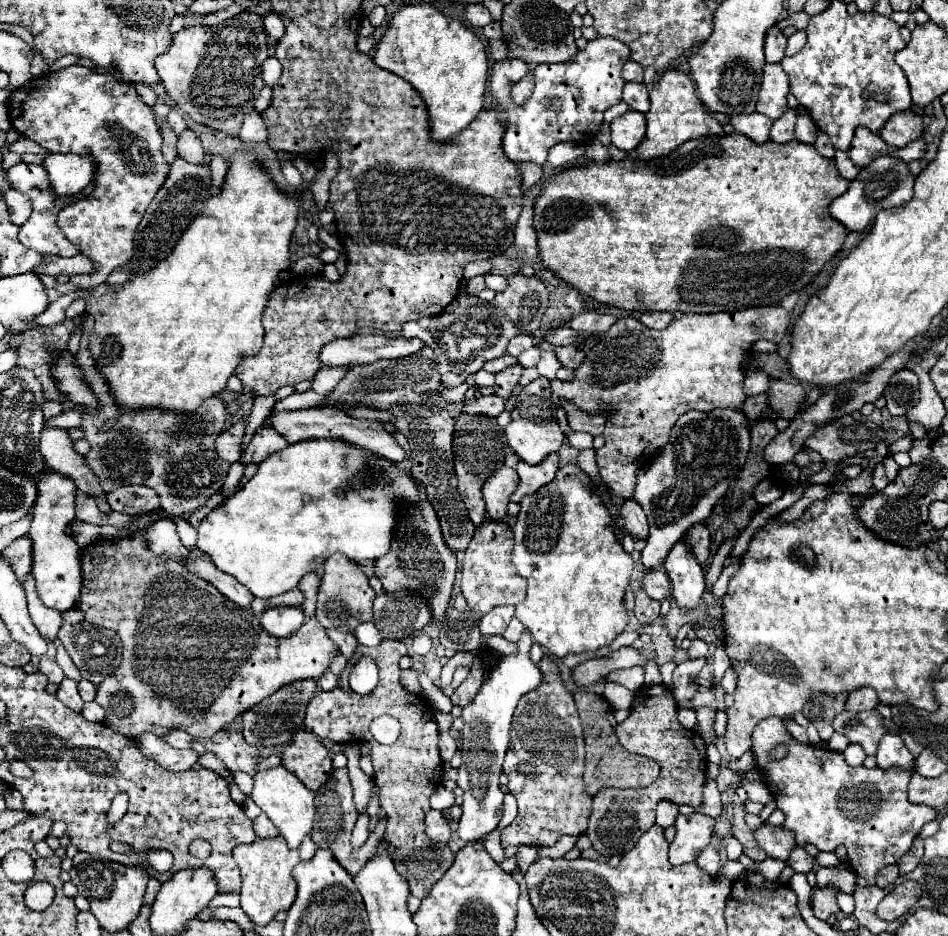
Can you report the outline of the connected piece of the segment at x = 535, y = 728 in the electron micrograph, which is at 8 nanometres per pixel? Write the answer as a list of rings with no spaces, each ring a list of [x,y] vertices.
[[[543,656],[539,662],[539,670],[543,672],[543,680],[535,692],[527,692],[521,696],[511,728],[511,744],[505,754],[503,772],[507,774],[509,792],[517,798],[519,814],[501,832],[501,844],[507,846],[553,846],[563,834],[583,834],[587,830],[587,818],[591,814],[591,796],[583,790],[583,762],[585,762],[585,746],[583,746],[583,728],[577,716],[577,708],[573,702],[573,694],[567,690],[561,680],[561,672],[557,662],[551,656]]]

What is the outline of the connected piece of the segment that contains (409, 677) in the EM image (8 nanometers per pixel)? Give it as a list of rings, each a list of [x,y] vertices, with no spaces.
[[[402,670],[400,674],[402,686],[408,691],[420,694],[422,691],[421,685],[418,680],[417,672],[414,670]]]

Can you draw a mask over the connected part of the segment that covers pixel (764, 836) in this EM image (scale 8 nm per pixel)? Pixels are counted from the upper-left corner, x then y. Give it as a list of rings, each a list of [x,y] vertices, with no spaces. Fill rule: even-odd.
[[[767,822],[755,832],[755,840],[757,840],[757,846],[763,848],[763,852],[769,858],[777,858],[783,862],[787,862],[787,856],[797,846],[795,834],[791,830],[785,830],[781,826],[769,826]]]

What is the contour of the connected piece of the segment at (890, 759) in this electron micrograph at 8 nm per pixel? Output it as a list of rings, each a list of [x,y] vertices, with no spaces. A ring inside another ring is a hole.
[[[885,734],[879,742],[877,750],[877,766],[881,770],[889,768],[901,768],[901,770],[911,770],[915,758],[903,744],[903,740],[897,734]]]

